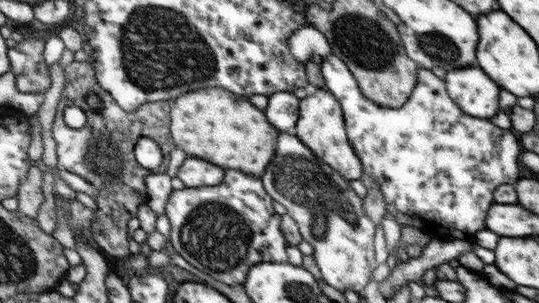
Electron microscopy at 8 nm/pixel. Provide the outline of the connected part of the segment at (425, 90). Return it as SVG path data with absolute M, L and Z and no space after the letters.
M332 53L321 57L319 65L324 86L342 105L347 137L356 156L363 161L364 173L376 181L383 193L386 209L394 215L400 228L412 226L432 238L470 239L484 228L484 214L492 204L492 192L500 184L518 181L518 142L509 130L496 128L488 120L480 120L462 112L447 94L446 82L431 71L420 68L418 82L407 102L400 108L384 108L360 94L352 74L340 56Z

